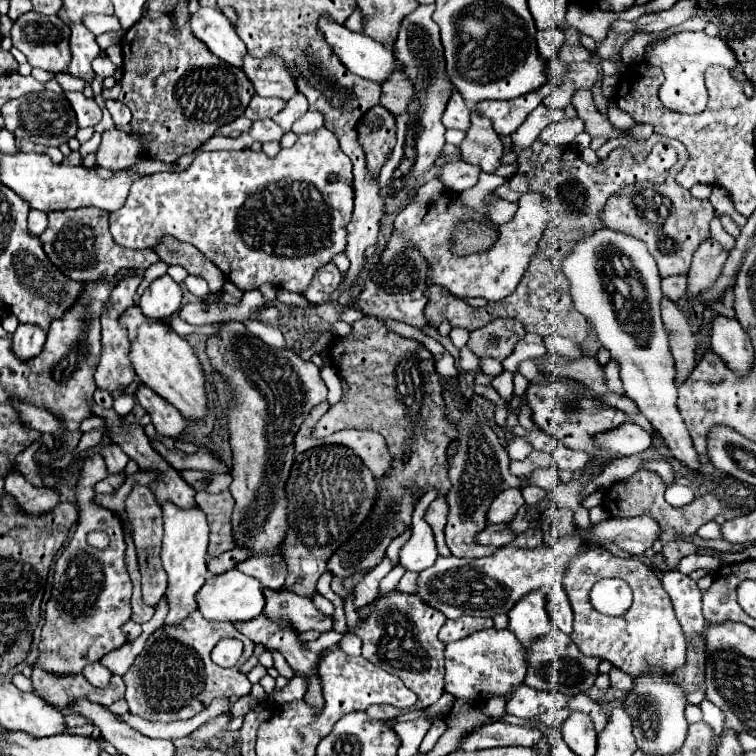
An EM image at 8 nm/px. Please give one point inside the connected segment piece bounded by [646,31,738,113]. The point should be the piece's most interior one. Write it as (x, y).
(684, 58)

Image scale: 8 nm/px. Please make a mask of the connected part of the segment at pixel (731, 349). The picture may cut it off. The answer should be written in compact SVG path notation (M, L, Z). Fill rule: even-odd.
M716 315L710 329L710 345L726 365L738 375L746 375L752 367L752 343L740 323L726 315Z

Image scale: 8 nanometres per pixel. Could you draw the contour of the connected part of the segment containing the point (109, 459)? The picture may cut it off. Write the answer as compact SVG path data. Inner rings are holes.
M104 445L102 447L102 457L106 461L106 467L108 467L110 475L120 475L124 471L126 463L130 461L128 455L118 445Z

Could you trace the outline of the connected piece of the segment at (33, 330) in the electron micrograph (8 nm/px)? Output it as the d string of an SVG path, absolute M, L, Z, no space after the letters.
M20 323L14 333L12 349L20 359L30 359L42 351L44 341L46 341L46 331L42 327Z

